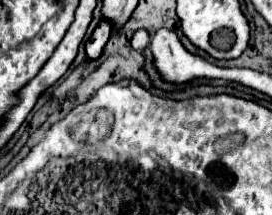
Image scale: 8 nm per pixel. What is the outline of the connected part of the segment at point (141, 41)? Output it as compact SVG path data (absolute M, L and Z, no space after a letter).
M145 29L135 31L135 33L133 33L133 37L131 37L131 47L133 47L133 49L143 51L147 45L149 45L149 33L147 33Z

